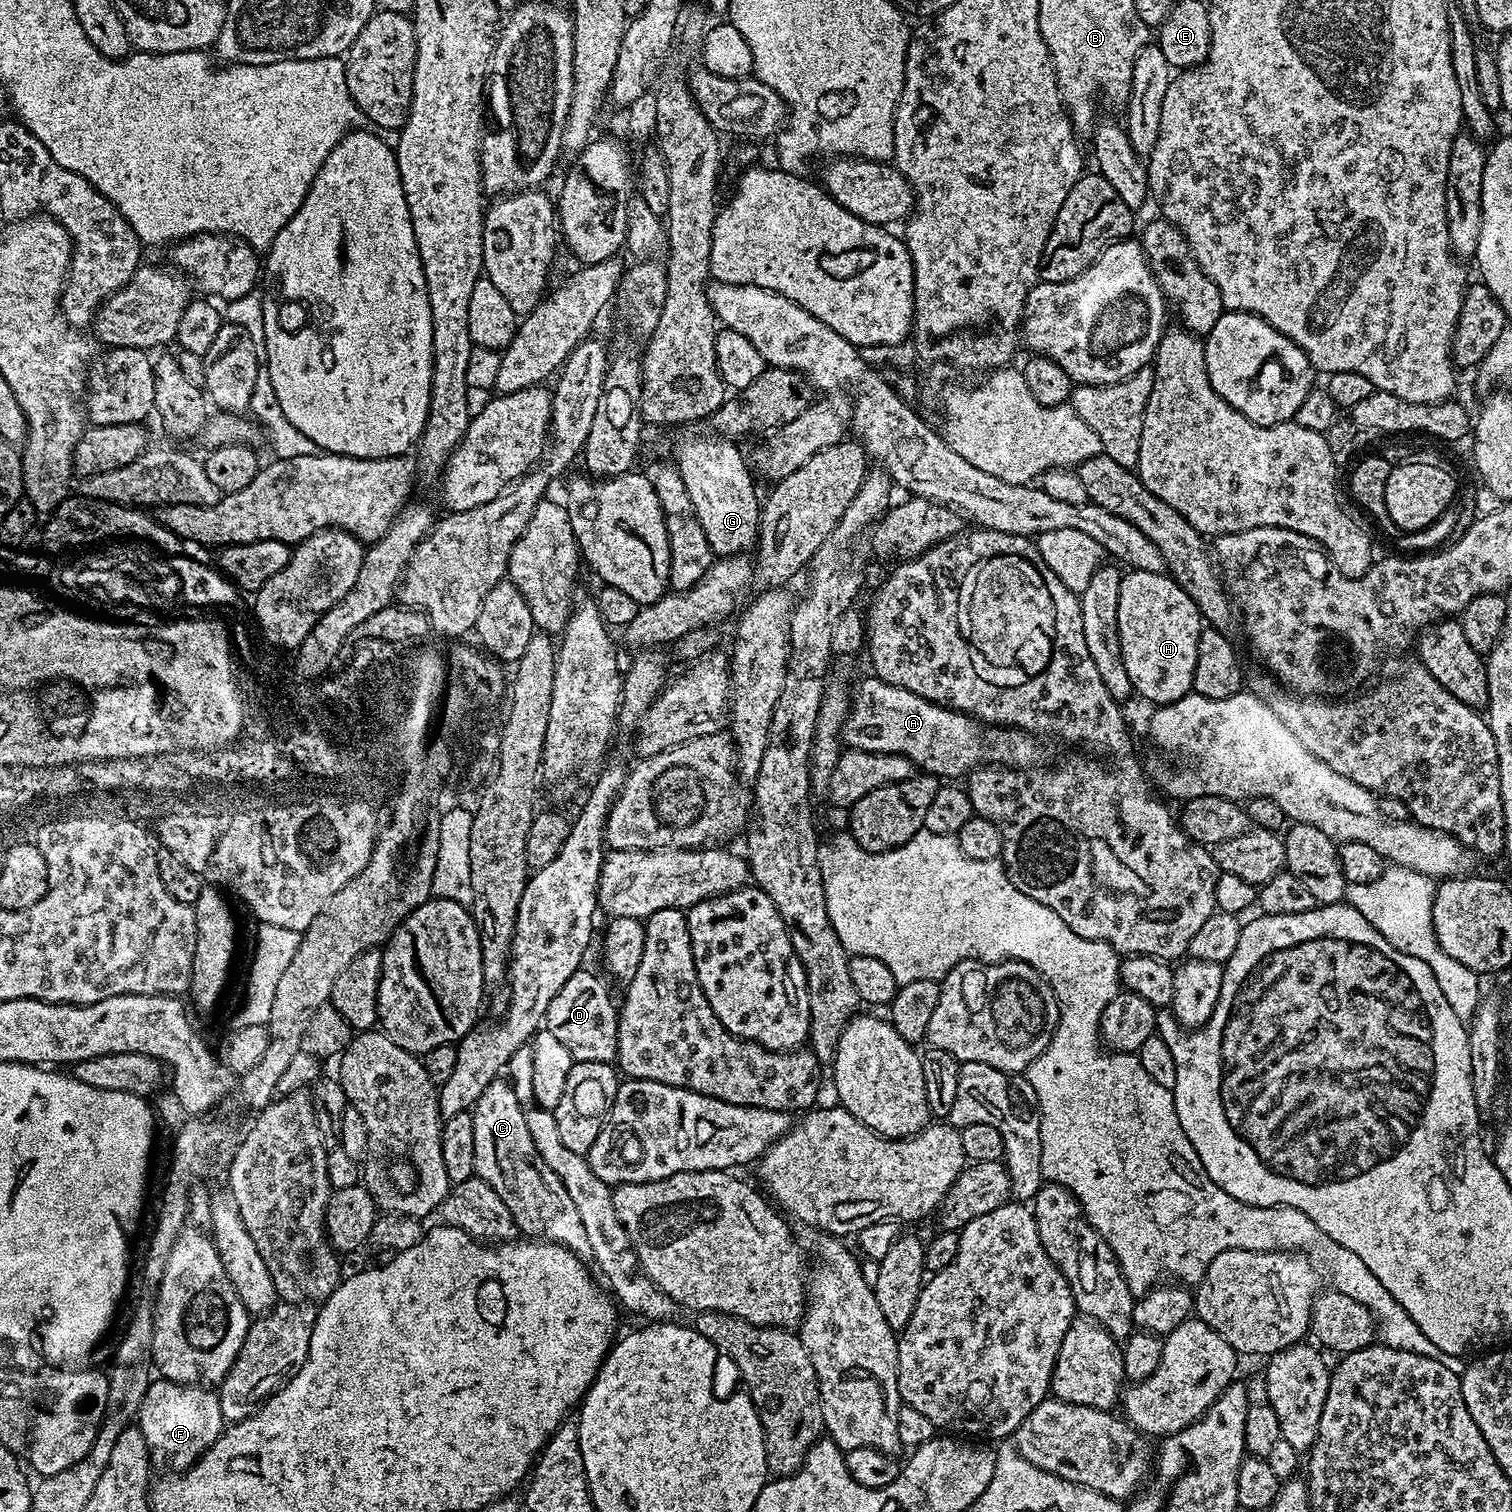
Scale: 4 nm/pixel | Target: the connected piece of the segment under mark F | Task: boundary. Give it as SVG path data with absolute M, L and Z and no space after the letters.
M156 1378L149 1383L142 1398L138 1426L146 1438L153 1465L160 1467L161 1464L169 1473L179 1474L196 1463L219 1438L226 1427L226 1421L219 1395L211 1387Z

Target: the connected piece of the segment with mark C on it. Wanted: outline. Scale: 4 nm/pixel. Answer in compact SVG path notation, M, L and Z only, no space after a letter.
M498 1078L490 1082L490 1086L482 1090L482 1098L478 1098L472 1117L476 1175L494 1186L498 1198L502 1198L510 1214L514 1214L517 1229L525 1237L560 1244L581 1258L591 1257L582 1218L570 1194L566 1194L562 1178L542 1162L538 1146L534 1146L534 1138L530 1138L530 1126L526 1126L525 1105L520 1103L511 1079Z

